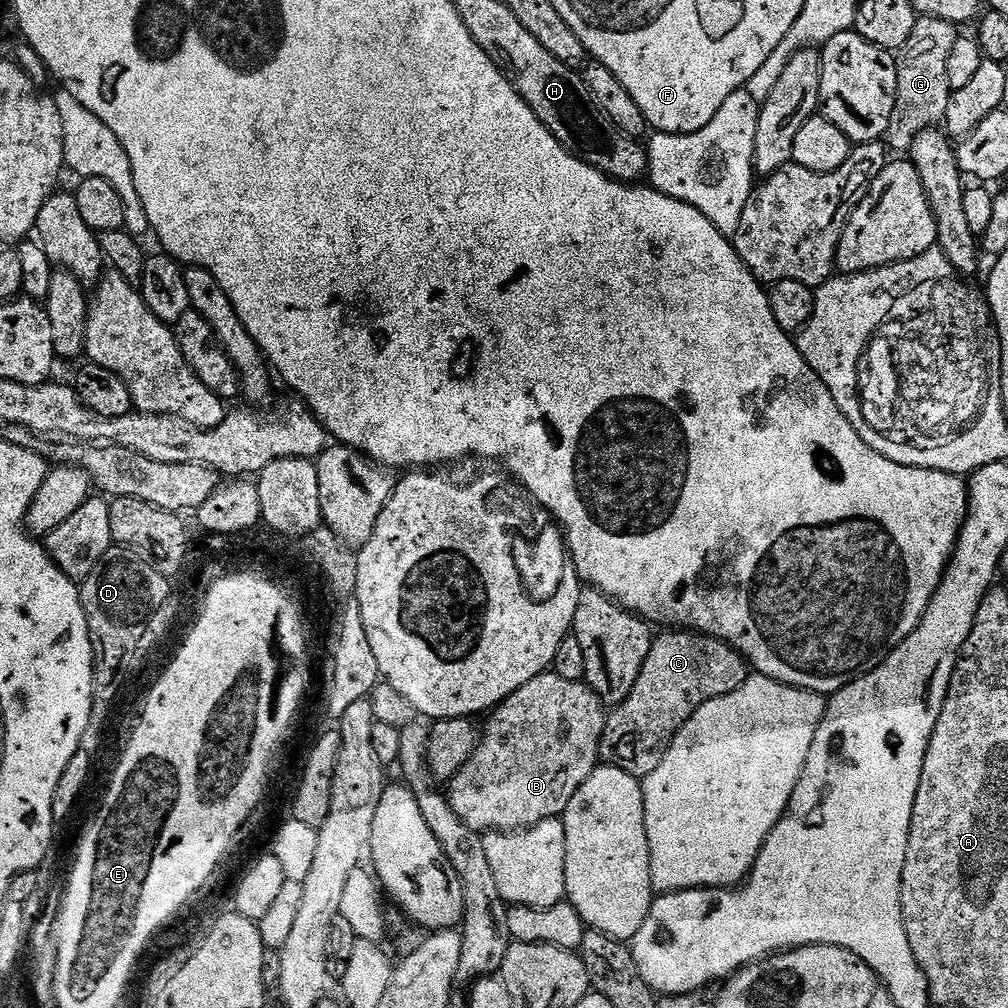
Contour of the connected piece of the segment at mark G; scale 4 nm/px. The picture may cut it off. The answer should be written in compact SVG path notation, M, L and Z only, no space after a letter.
M920 16L914 26L914 34L910 34L906 46L896 56L898 94L886 137L887 147L893 153L911 153L912 143L916 141L918 134L945 123L953 93L946 69L950 50L954 50L957 38L957 25L933 16Z

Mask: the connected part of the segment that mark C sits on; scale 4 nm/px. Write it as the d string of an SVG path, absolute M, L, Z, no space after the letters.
M664 630L653 639L650 654L646 654L646 662L642 666L642 674L638 674L638 682L634 682L634 690L621 704L615 705L607 713L604 722L604 733L600 743L600 760L605 765L626 770L626 774L643 778L658 770L658 762L666 758L666 750L674 742L674 738L686 726L686 722L706 702L719 696L738 690L748 681L749 665L743 656L721 640L713 636L705 636L691 630Z

